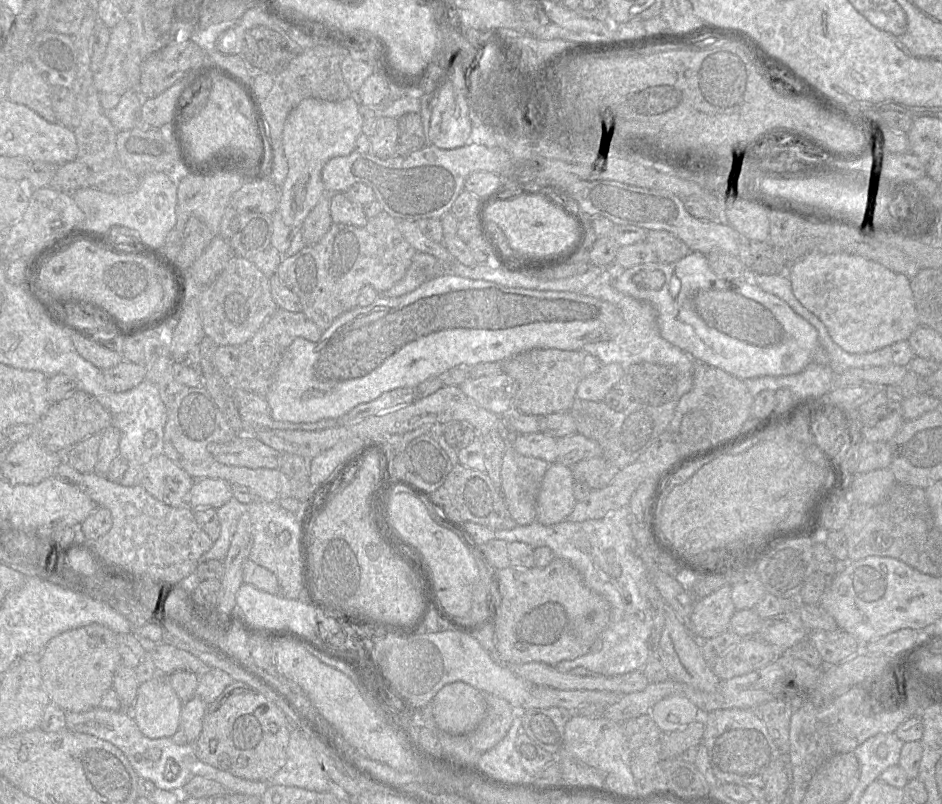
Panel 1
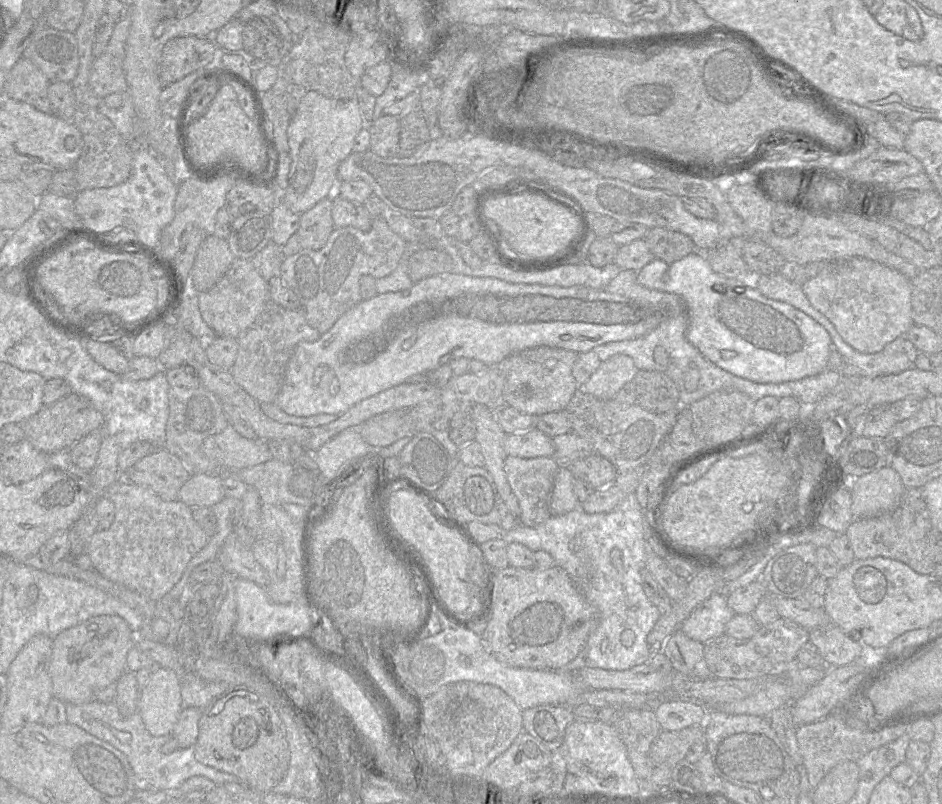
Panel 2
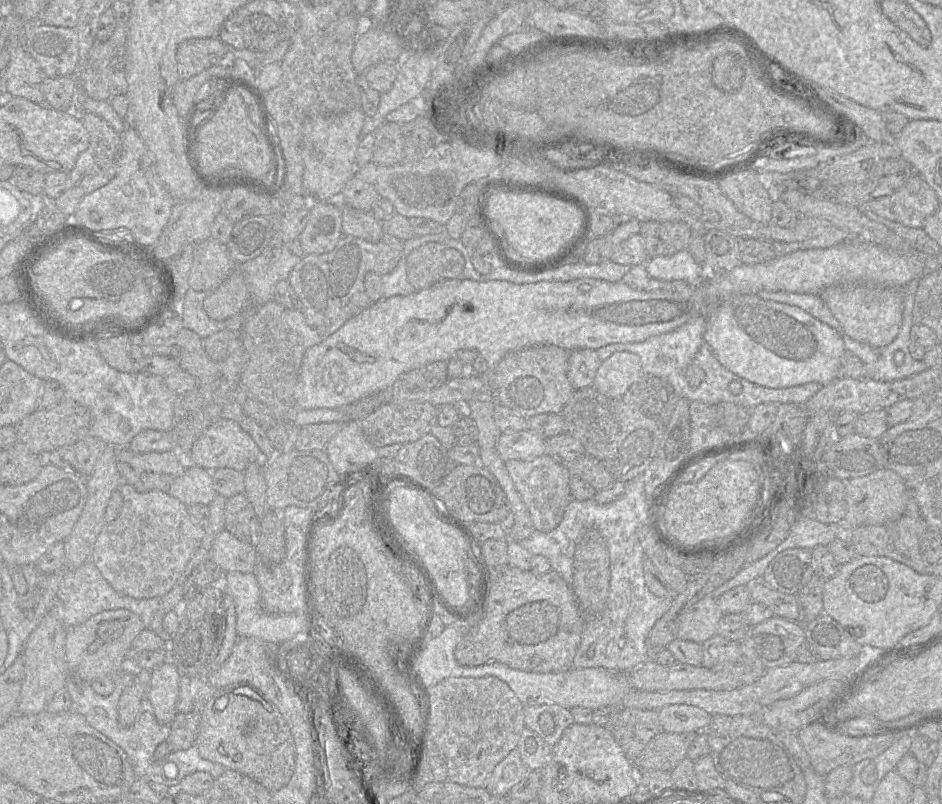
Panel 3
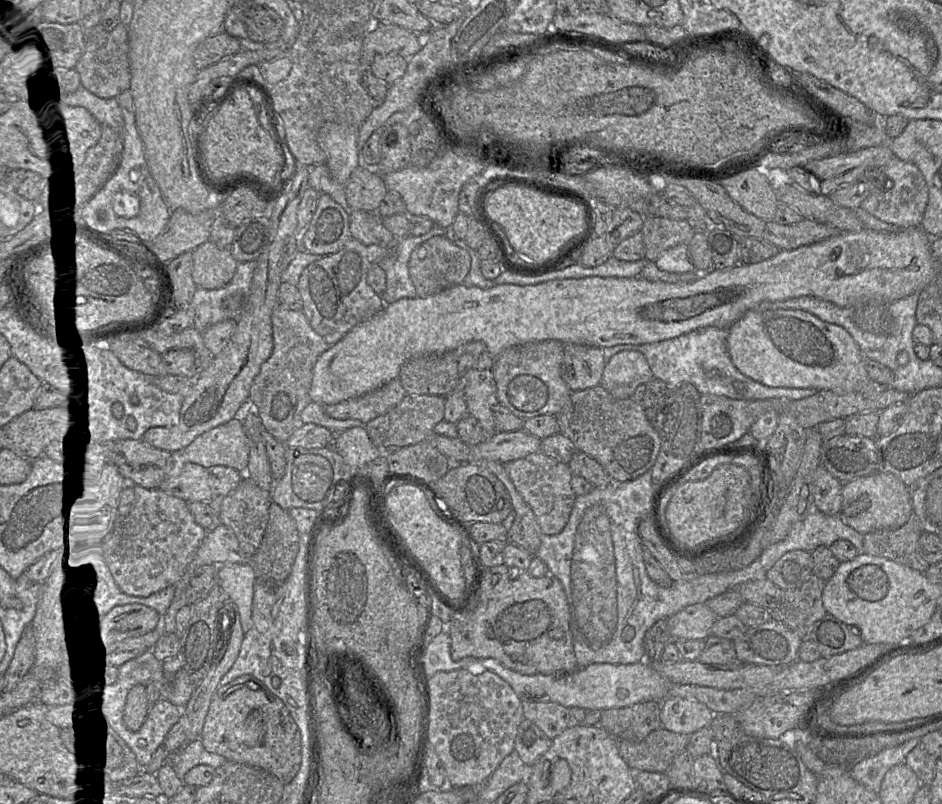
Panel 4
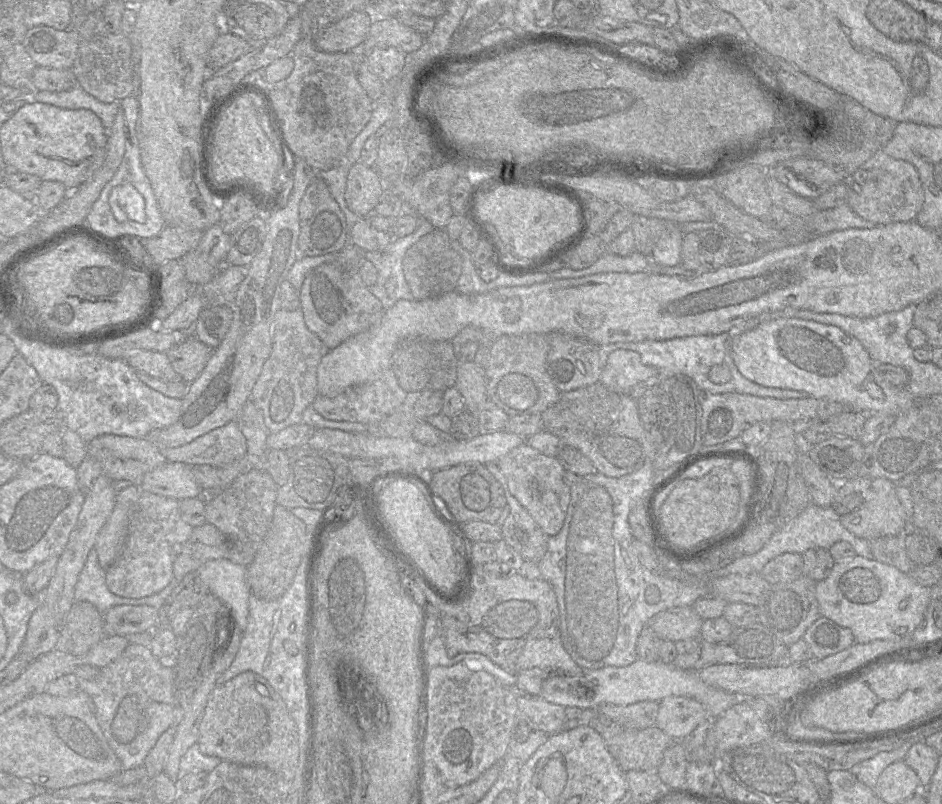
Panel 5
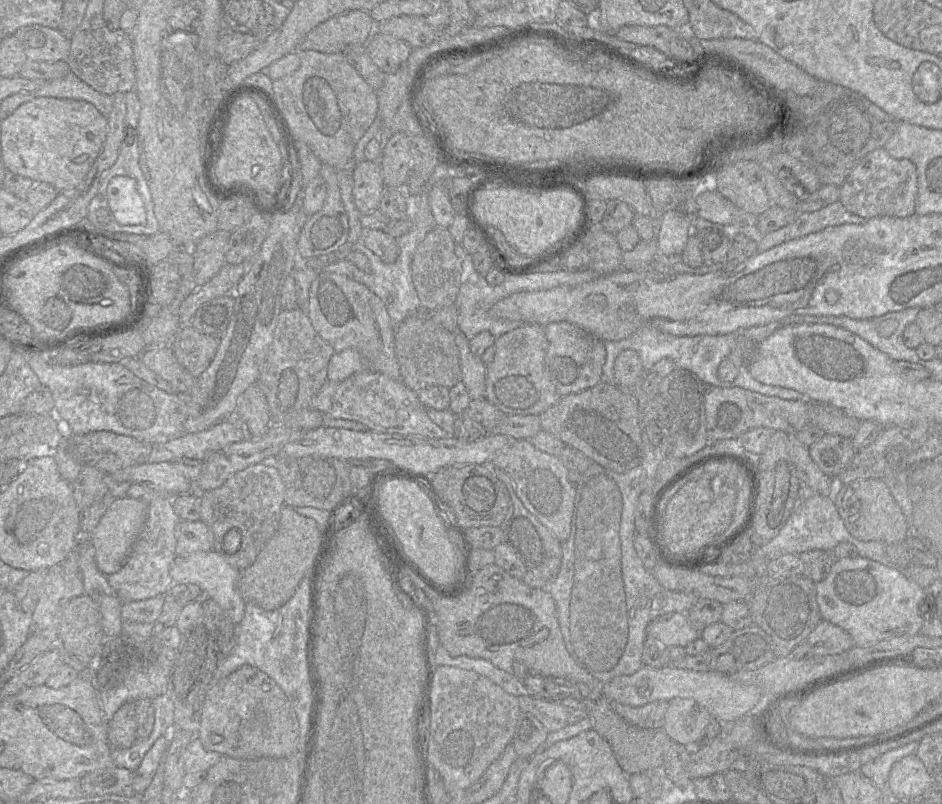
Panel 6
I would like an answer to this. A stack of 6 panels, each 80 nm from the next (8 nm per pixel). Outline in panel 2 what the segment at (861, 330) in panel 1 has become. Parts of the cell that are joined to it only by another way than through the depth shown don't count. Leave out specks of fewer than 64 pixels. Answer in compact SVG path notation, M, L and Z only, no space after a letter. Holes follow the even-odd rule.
M850 258L845 260L832 260L821 262L830 263L825 263L826 265L824 269L817 276L809 279L805 284L803 284L802 289L811 305L828 318L828 320L834 325L835 329L842 337L842 339L856 351L863 354L877 353L881 351L887 344L894 341L896 338L906 335L911 326L914 325L912 319L911 283L909 278L905 277L896 270L864 258Z

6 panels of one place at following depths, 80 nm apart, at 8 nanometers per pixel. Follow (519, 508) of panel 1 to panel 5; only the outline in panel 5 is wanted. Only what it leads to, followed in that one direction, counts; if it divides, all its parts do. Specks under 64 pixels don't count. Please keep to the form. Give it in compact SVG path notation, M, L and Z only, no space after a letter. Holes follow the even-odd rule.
M527 442L501 457L497 464L508 480L509 489L549 536L557 536L564 525L571 502L571 487L565 481L567 470L556 457L549 457Z

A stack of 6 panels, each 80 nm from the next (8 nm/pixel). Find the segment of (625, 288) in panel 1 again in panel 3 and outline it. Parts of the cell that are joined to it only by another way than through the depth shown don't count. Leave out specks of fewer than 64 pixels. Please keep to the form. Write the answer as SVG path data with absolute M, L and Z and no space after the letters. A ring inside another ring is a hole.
M688 249L672 256L649 258L646 270L652 278L662 281L682 280L695 286L705 281L704 264L697 263ZM744 294L733 296L720 302L718 305L710 309L707 314L706 330L704 333L704 340L712 350L718 361L729 371L737 376L744 378L752 383L763 387L781 389L792 386L798 386L809 382L818 382L823 385L828 385L833 380L839 377L839 368L841 365L841 358L845 354L846 349L844 341L836 330L826 323L813 317L801 308L785 303L780 303L772 300L765 300L760 298L757 294Z

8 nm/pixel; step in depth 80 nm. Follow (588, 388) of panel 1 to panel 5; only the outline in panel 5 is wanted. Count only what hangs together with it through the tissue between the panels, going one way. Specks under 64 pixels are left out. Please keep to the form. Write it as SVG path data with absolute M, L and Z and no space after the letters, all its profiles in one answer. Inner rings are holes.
M625 349L609 355L600 377L605 387L623 395L629 395L643 381L659 381L658 369L644 365L639 353Z

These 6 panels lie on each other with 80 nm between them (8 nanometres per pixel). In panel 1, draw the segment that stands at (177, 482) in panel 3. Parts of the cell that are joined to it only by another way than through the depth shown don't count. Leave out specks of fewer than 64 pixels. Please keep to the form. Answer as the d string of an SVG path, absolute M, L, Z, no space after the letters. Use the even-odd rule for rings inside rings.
M194 479L189 494L189 507L218 509L233 497L232 484L224 479Z

